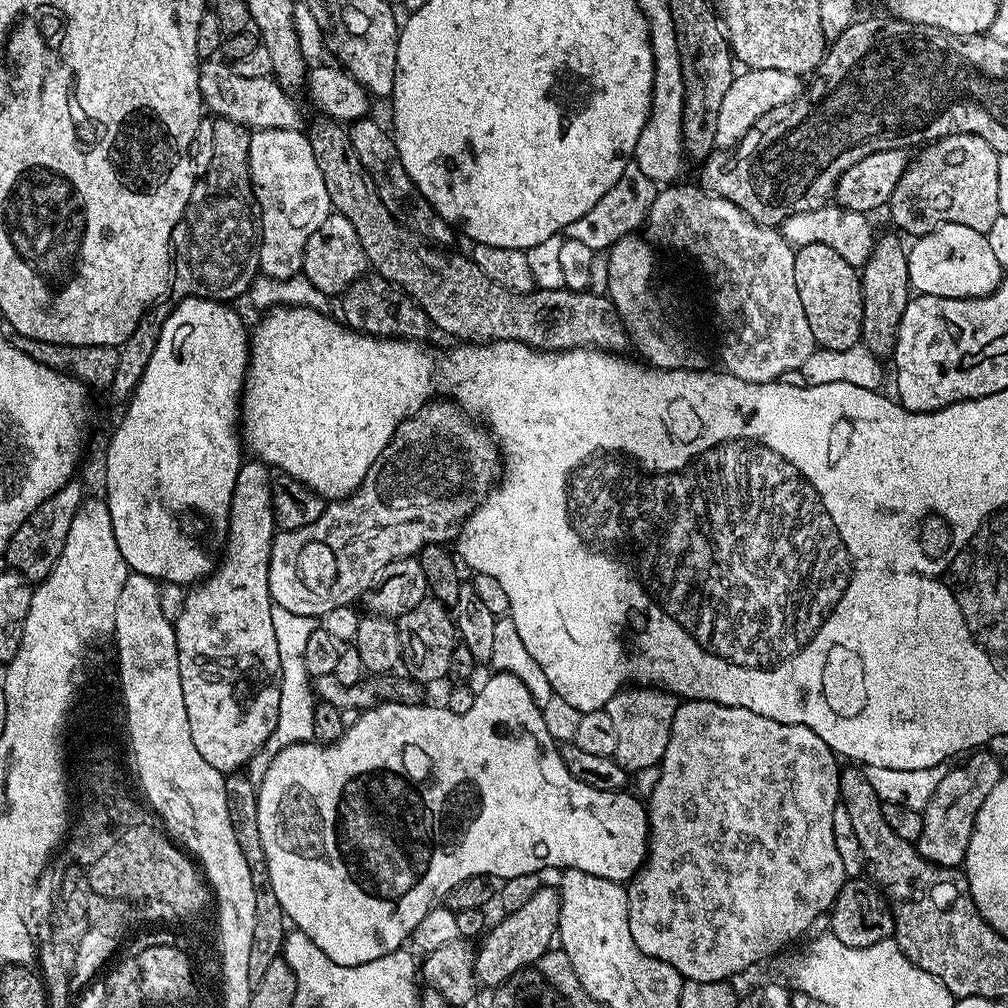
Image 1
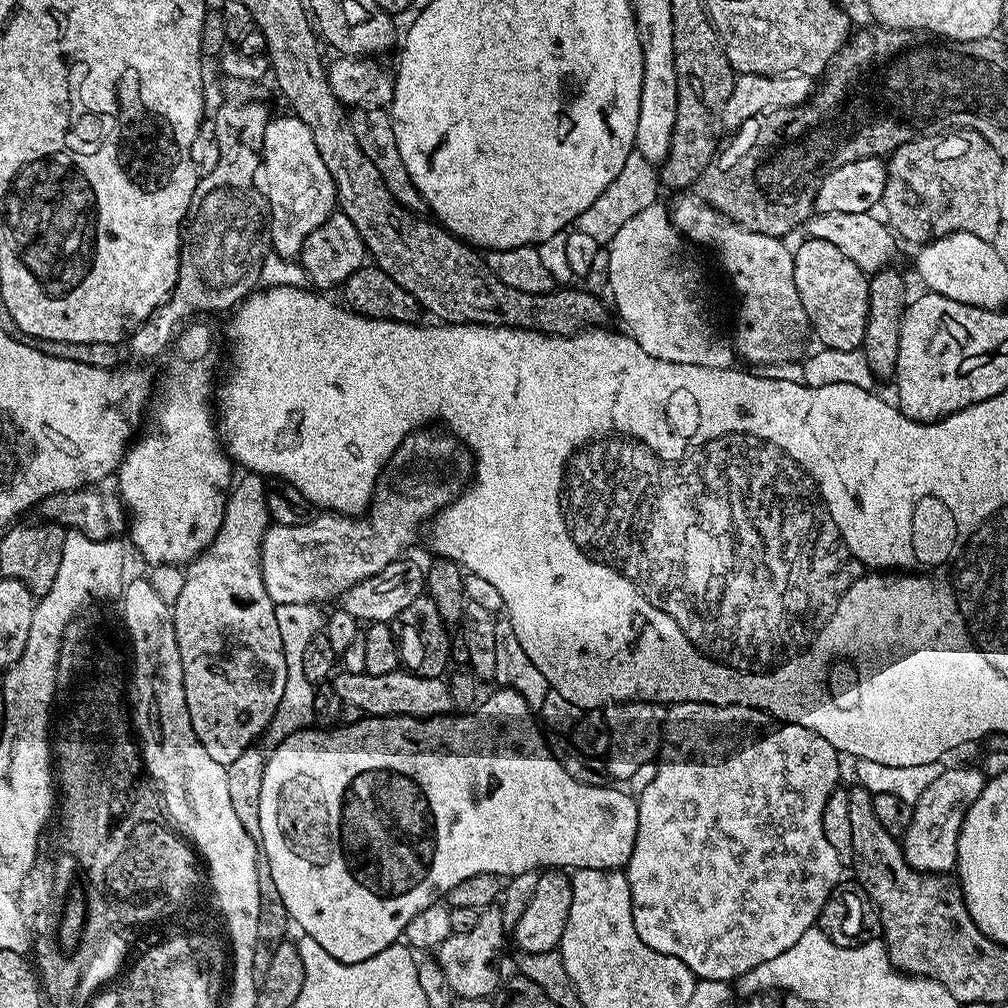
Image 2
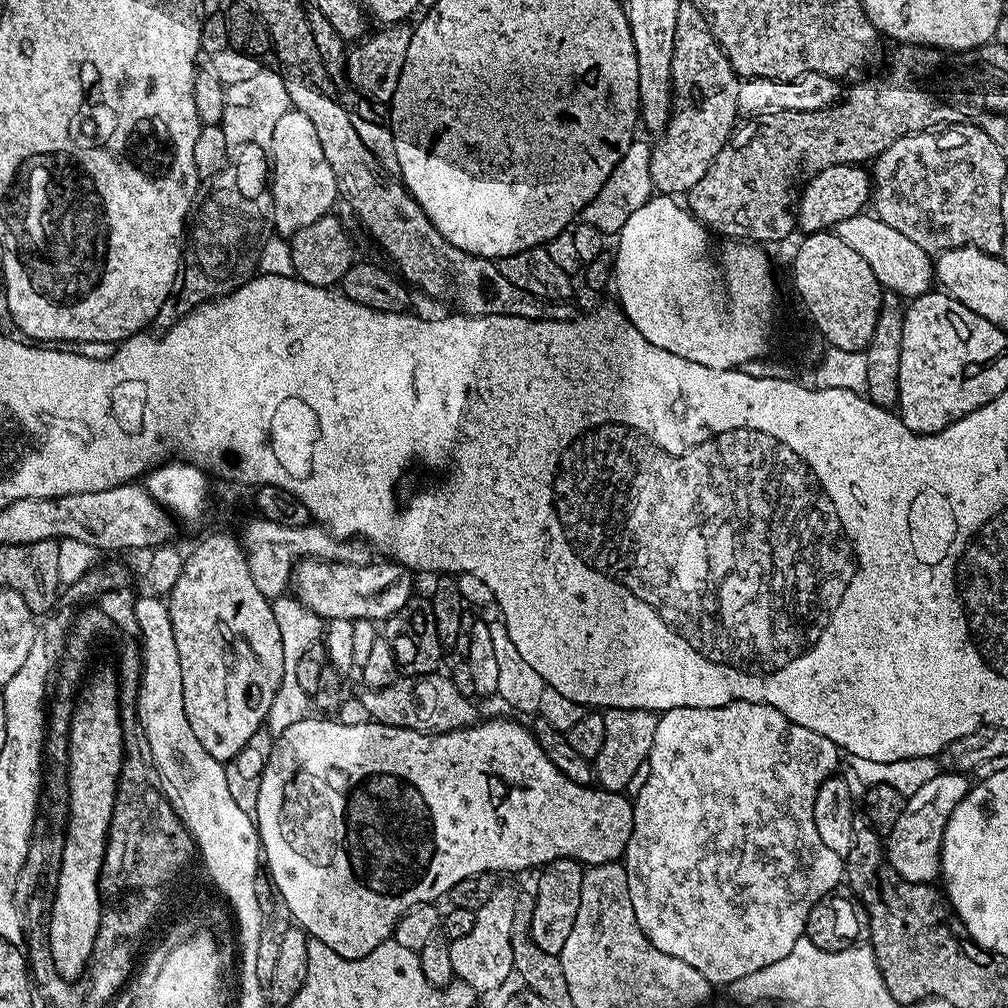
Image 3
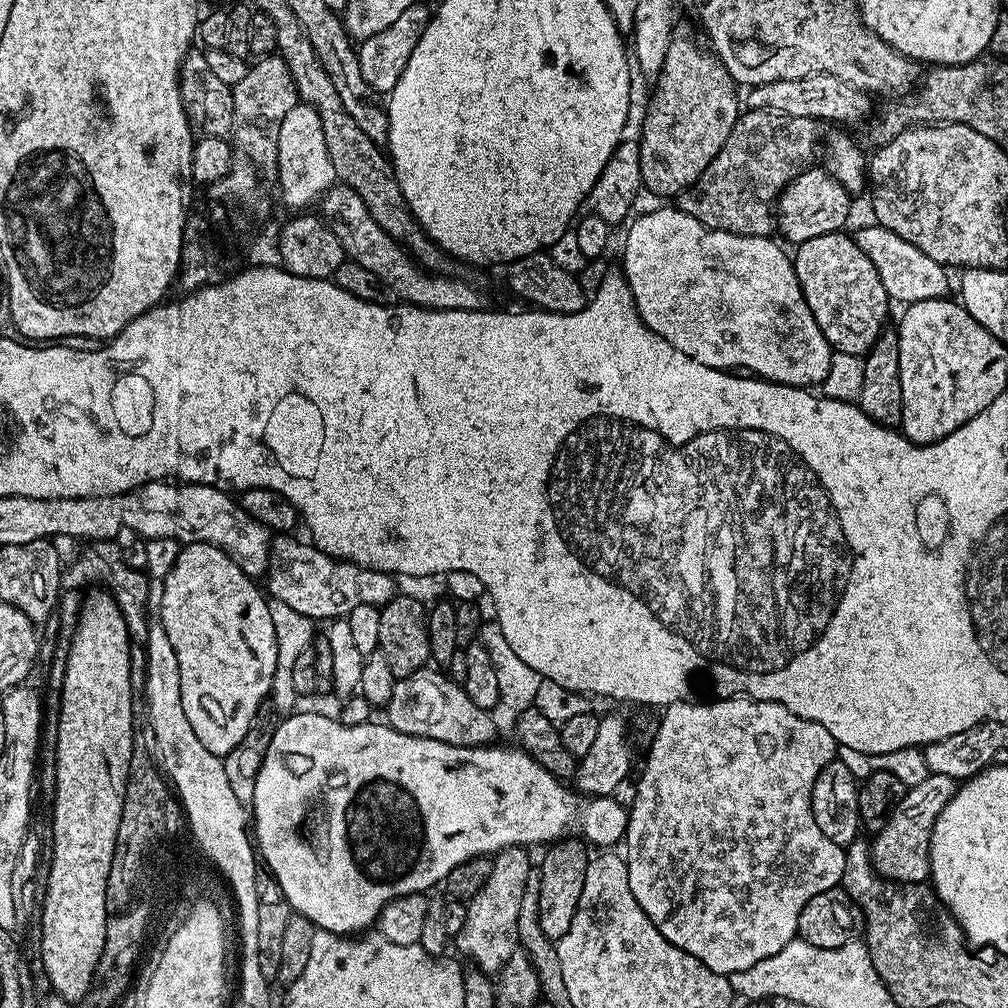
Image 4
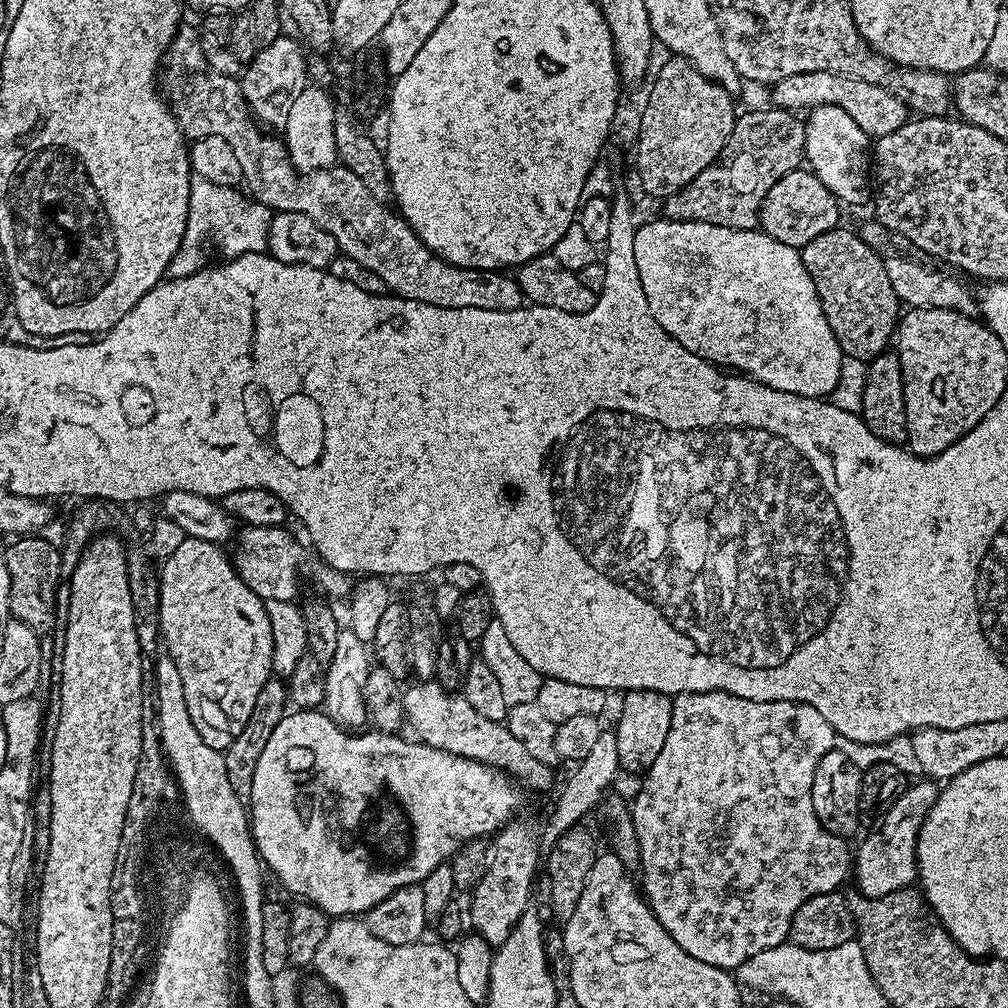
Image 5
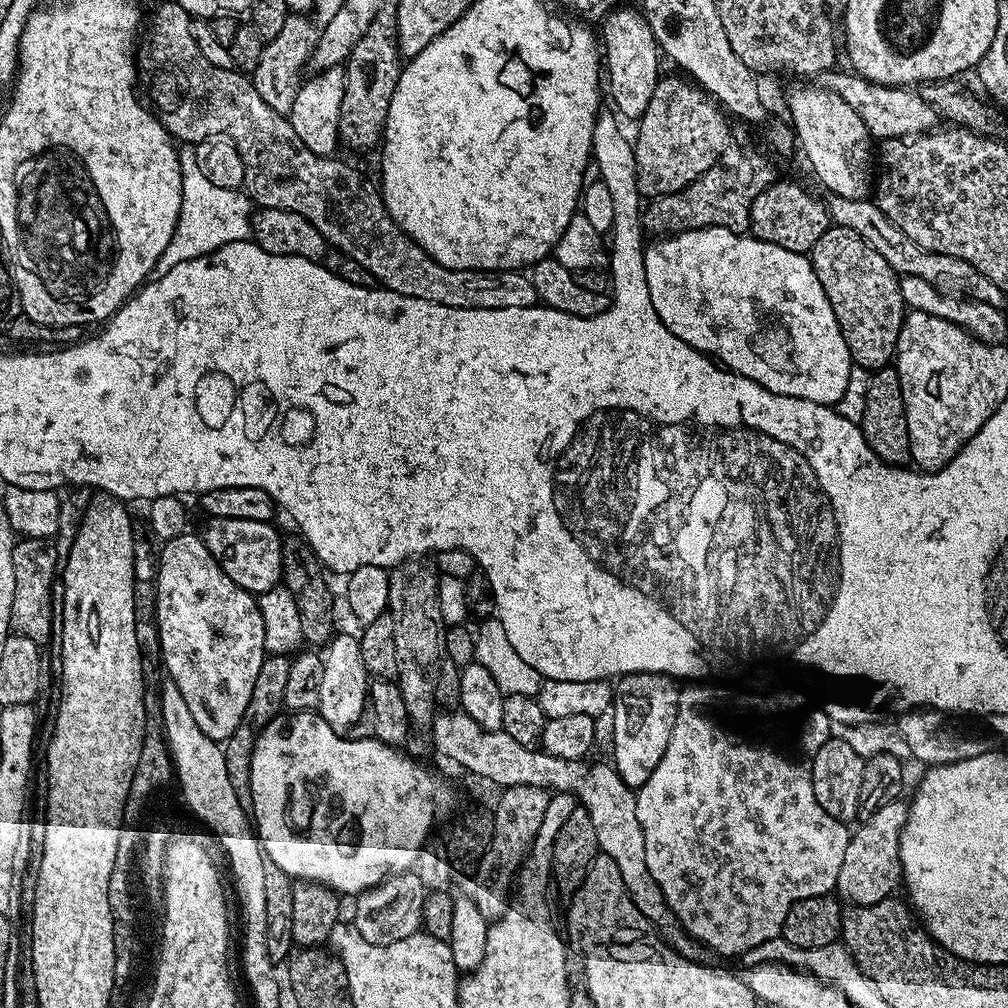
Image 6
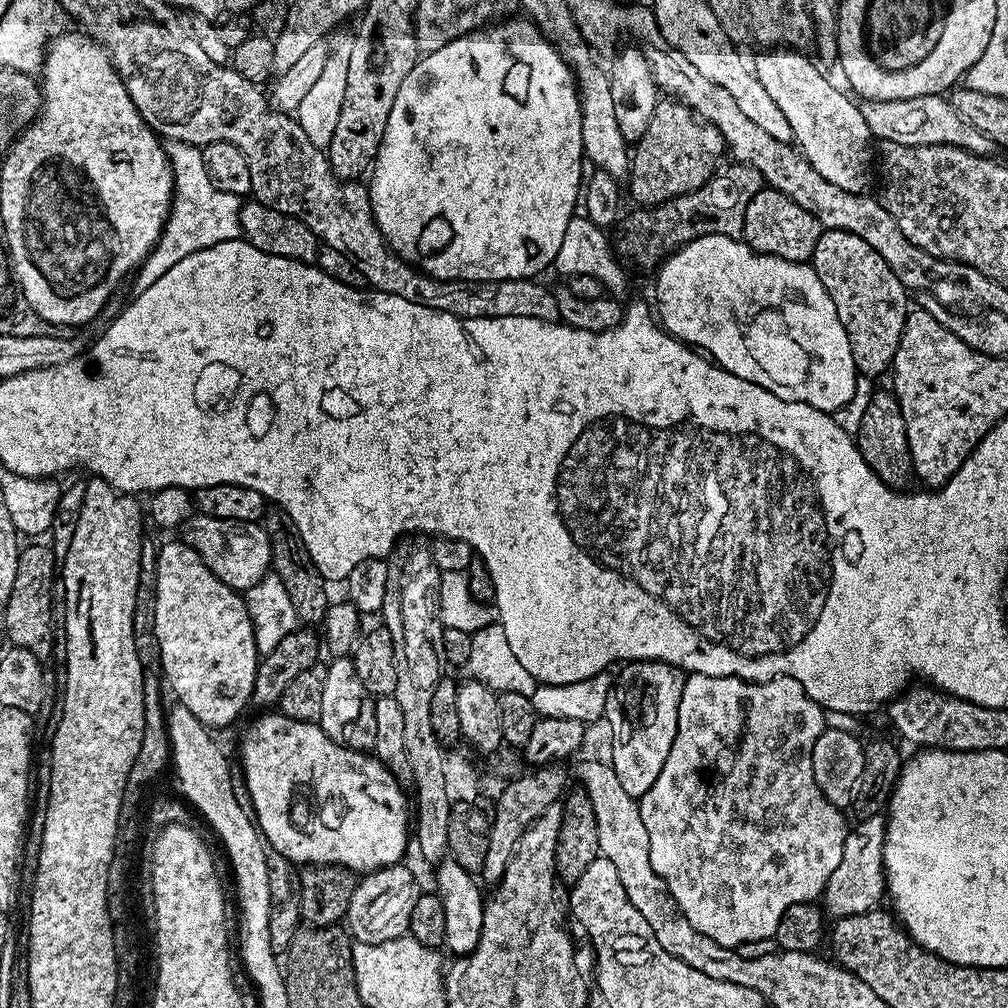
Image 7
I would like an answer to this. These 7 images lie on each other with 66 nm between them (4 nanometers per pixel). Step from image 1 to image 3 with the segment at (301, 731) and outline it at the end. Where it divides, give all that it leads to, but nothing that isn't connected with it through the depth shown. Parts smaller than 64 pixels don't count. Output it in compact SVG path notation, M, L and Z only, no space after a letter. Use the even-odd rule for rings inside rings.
M285 594L273 600L272 609L274 622L278 622L278 630L282 634L282 686L278 686L278 694L274 694L274 702L270 702L266 727L273 737L277 737L281 736L291 724L302 722L310 715L310 693L302 690L302 685L298 683L298 658L302 658L306 646L323 637L325 621L292 594Z

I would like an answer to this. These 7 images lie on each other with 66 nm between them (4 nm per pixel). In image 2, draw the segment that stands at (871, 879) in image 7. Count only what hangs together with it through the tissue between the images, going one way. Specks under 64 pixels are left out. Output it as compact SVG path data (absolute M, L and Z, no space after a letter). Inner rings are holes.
M948 766L926 787L922 796L912 805L913 817L910 818L908 828L902 833L904 857L912 869L918 873L941 874L951 873L955 869L958 834L962 830L962 822L966 818L968 808L974 806L974 798L982 794L985 783L986 776L976 768Z

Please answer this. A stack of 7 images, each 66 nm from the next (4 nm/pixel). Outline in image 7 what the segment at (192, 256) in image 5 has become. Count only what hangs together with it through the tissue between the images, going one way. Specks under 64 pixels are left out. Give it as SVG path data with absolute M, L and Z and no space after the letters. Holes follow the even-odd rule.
M173 140L167 143L165 152L171 163L173 177L172 207L169 208L168 219L165 220L164 228L155 246L137 271L138 276L128 292L130 298L137 297L147 287L154 286L154 282L158 282L162 274L166 274L175 263L182 262L183 258L189 257L200 249L217 245L218 242L239 239L242 234L241 197L226 194L210 182L209 175L206 174L203 149L199 145Z

